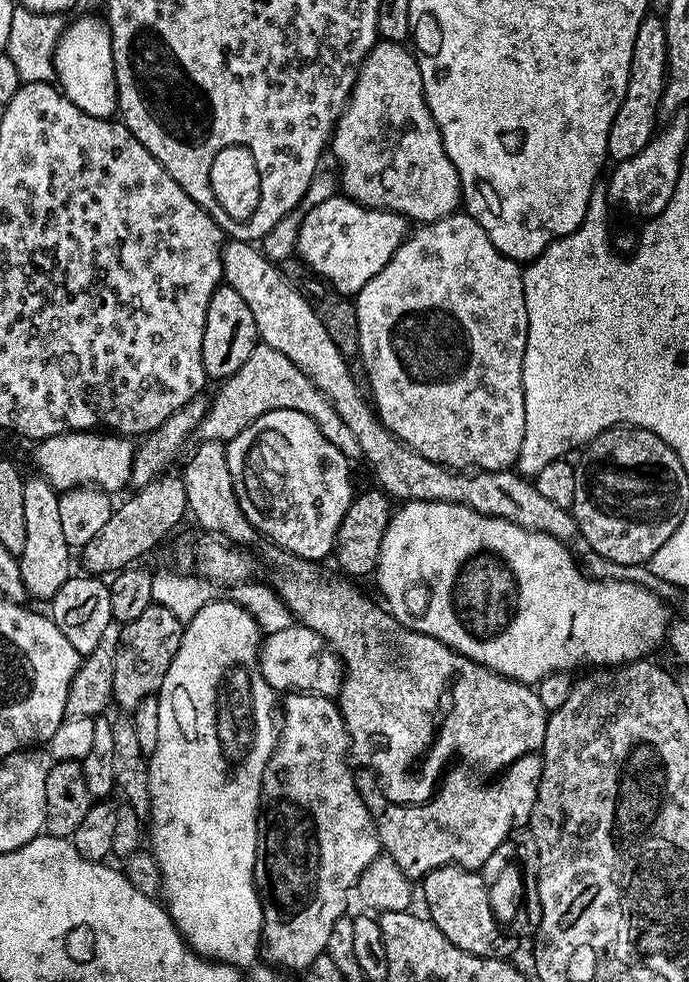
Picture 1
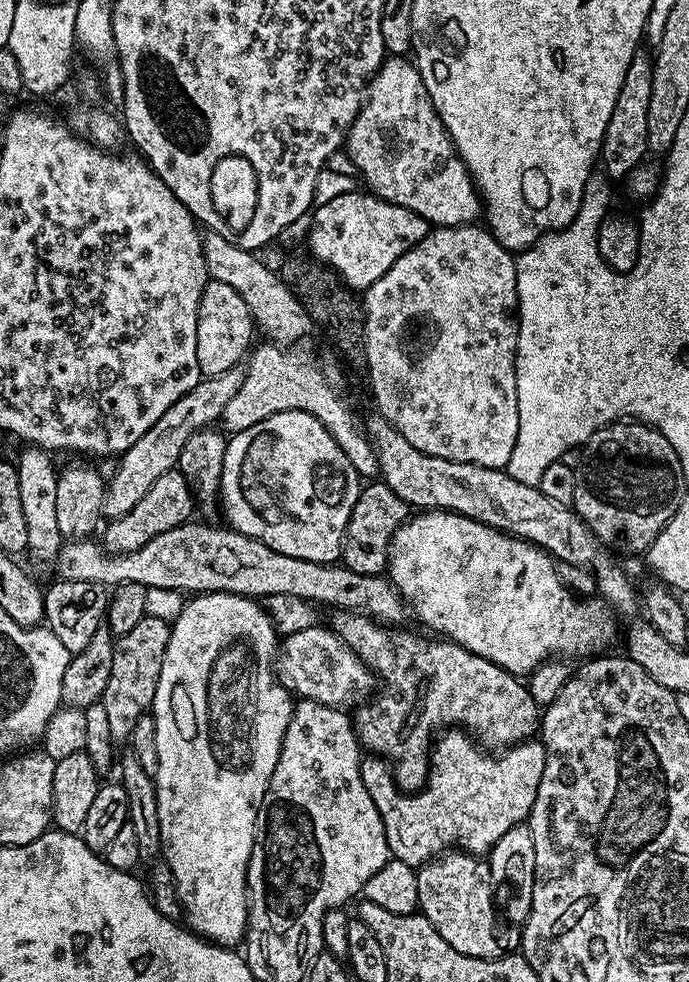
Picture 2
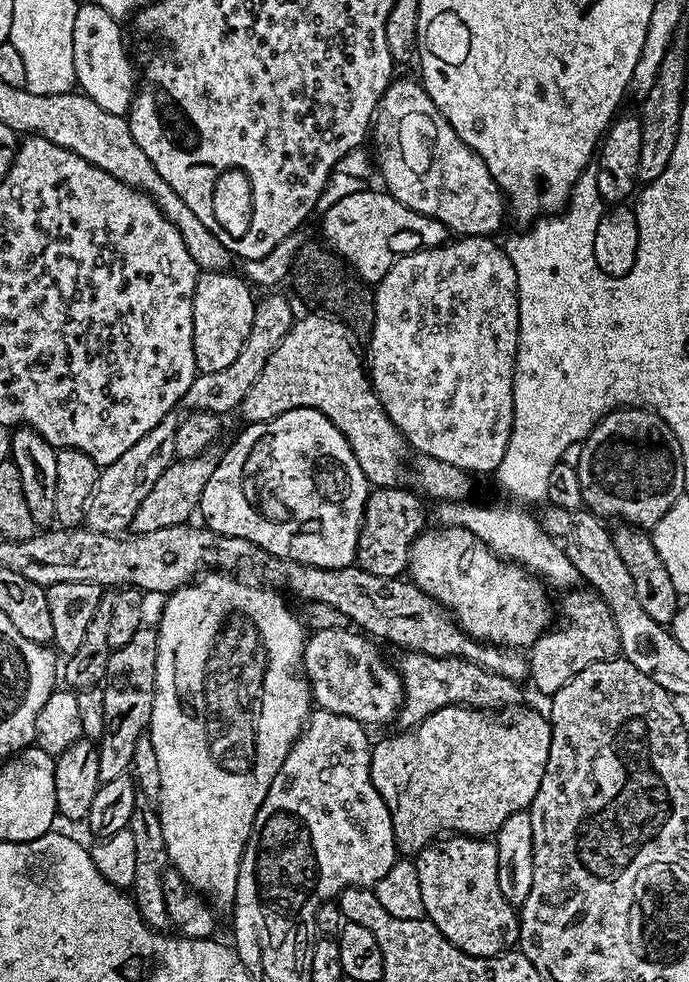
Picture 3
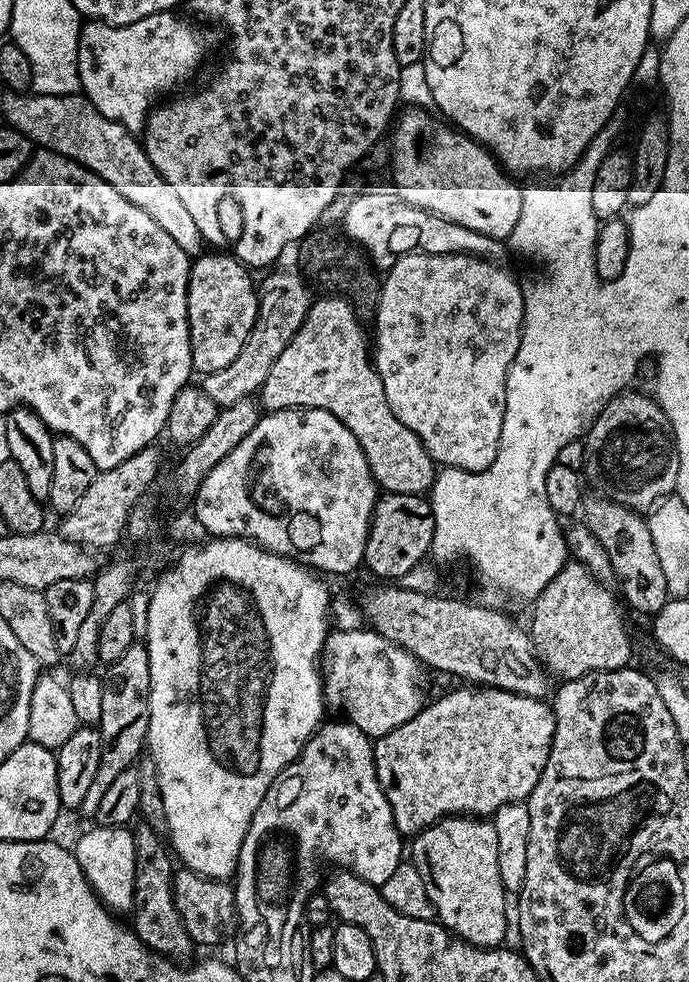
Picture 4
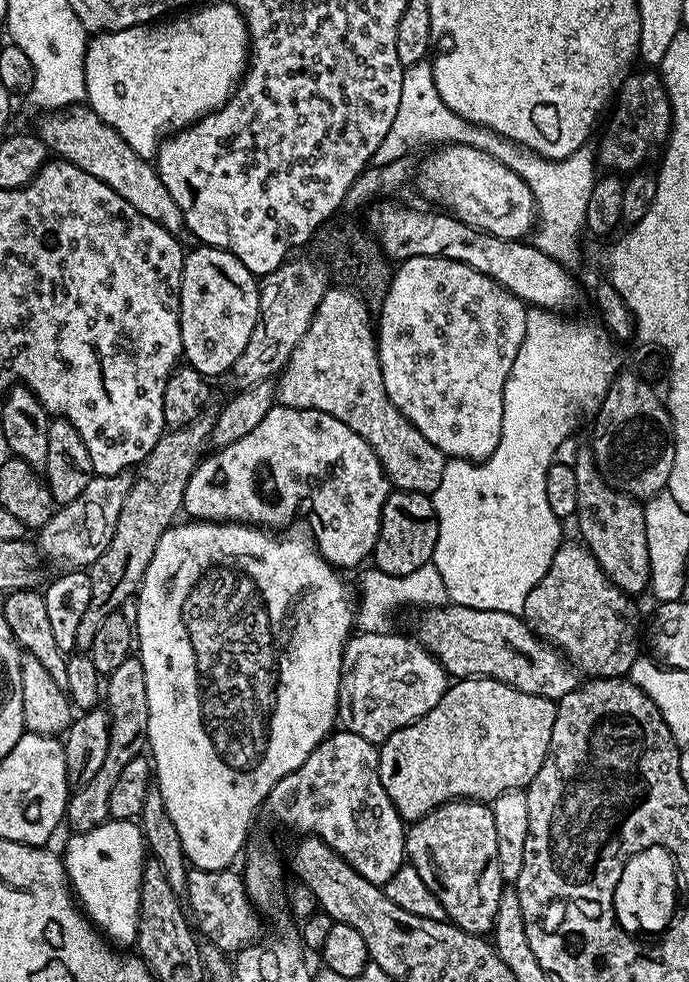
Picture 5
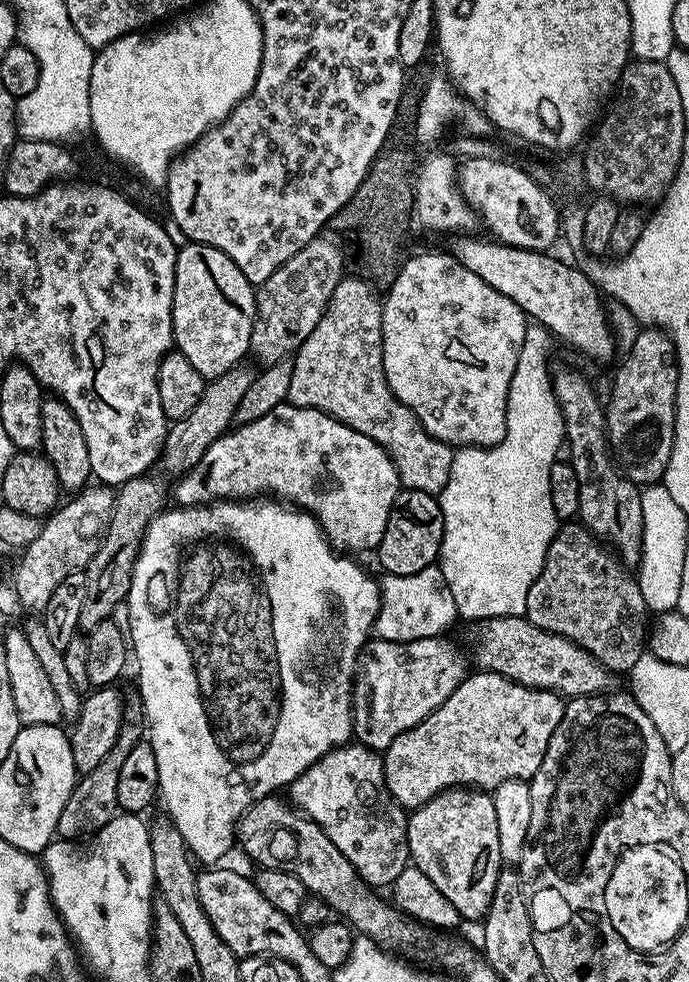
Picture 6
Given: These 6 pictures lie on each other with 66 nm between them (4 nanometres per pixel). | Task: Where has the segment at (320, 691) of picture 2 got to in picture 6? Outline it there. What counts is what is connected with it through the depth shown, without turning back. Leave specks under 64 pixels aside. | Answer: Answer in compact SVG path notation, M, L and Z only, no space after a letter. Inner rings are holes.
M431 636L401 644L389 640L371 641L372 657L359 665L352 686L352 731L359 743L383 753L398 734L422 722L454 694L469 668L463 650L448 639Z

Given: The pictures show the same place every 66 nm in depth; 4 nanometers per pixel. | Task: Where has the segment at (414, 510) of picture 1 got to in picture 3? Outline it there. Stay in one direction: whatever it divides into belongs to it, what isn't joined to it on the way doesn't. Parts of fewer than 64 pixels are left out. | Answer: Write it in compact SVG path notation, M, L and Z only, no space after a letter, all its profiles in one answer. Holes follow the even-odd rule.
M440 526L437 529L437 532L421 532L419 538L412 543L406 569L412 583L418 585L427 596L438 601L459 624L460 629L472 639L513 650L531 649L533 642L544 635L553 623L551 620L552 612L554 616L554 604L548 601L549 589L527 568L491 552L477 536L470 534L470 530L455 526Z

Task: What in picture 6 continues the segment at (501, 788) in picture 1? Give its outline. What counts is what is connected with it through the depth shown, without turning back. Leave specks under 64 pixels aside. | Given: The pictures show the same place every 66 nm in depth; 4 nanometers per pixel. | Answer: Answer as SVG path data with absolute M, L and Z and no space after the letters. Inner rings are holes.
M476 670L465 675L454 694L450 694L438 710L410 730L398 734L398 738L394 738L394 742L384 749L384 781L389 794L401 808L415 810L448 788L467 786L491 790L502 786L502 782L531 781L538 766L542 766L542 758L546 758L550 734L554 734L558 722L562 722L564 705L565 701L557 693L527 688L496 672Z

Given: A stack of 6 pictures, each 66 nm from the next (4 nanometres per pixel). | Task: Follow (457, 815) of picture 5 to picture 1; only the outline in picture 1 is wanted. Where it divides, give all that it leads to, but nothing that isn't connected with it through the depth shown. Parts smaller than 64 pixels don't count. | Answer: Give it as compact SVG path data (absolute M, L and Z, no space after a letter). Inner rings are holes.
M447 864L434 869L433 872L427 872L422 878L422 884L424 884L424 904L428 907L426 909L428 919L432 921L434 926L438 926L438 930L442 930L442 934L450 943L458 946L458 950L469 952L475 956L482 956L486 960L508 960L512 958L516 952L516 944L512 940L507 940L500 933L501 925L492 912L488 897L489 881L485 880L479 871L464 868L461 864Z

